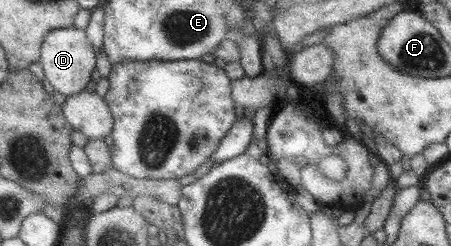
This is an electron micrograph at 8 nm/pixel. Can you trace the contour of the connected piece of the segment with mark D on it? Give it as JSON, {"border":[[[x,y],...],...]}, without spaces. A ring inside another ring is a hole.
{"border":[[[70,27],[54,29],[45,34],[39,49],[39,66],[43,69],[44,79],[61,95],[75,95],[83,90],[95,66],[93,45],[87,41],[84,30]]]}

